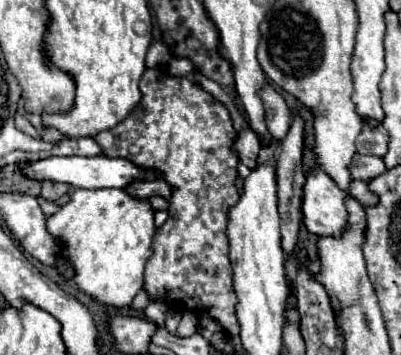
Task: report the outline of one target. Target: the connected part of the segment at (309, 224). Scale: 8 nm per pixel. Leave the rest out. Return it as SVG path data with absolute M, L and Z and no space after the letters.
M319 168L305 172L301 214L305 228L313 234L339 236L347 224L343 190L339 190L335 182L327 178L327 174L323 174Z

